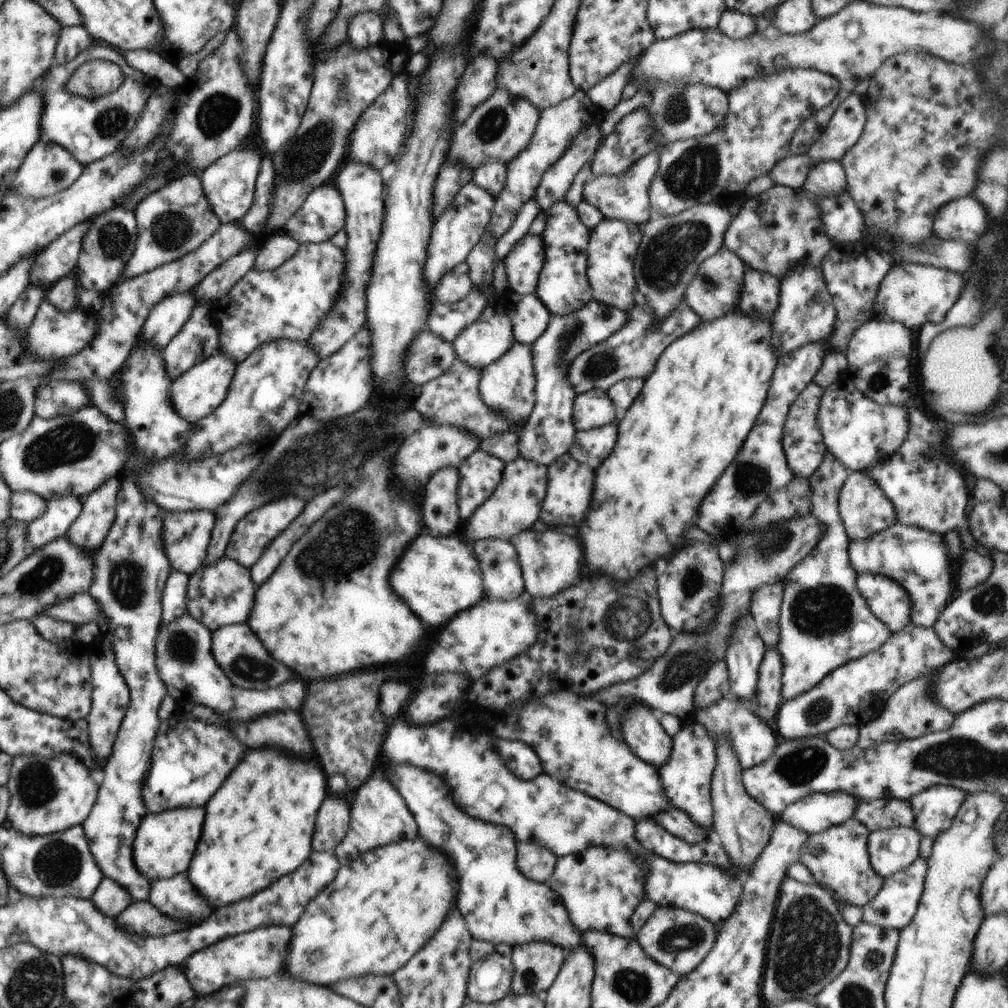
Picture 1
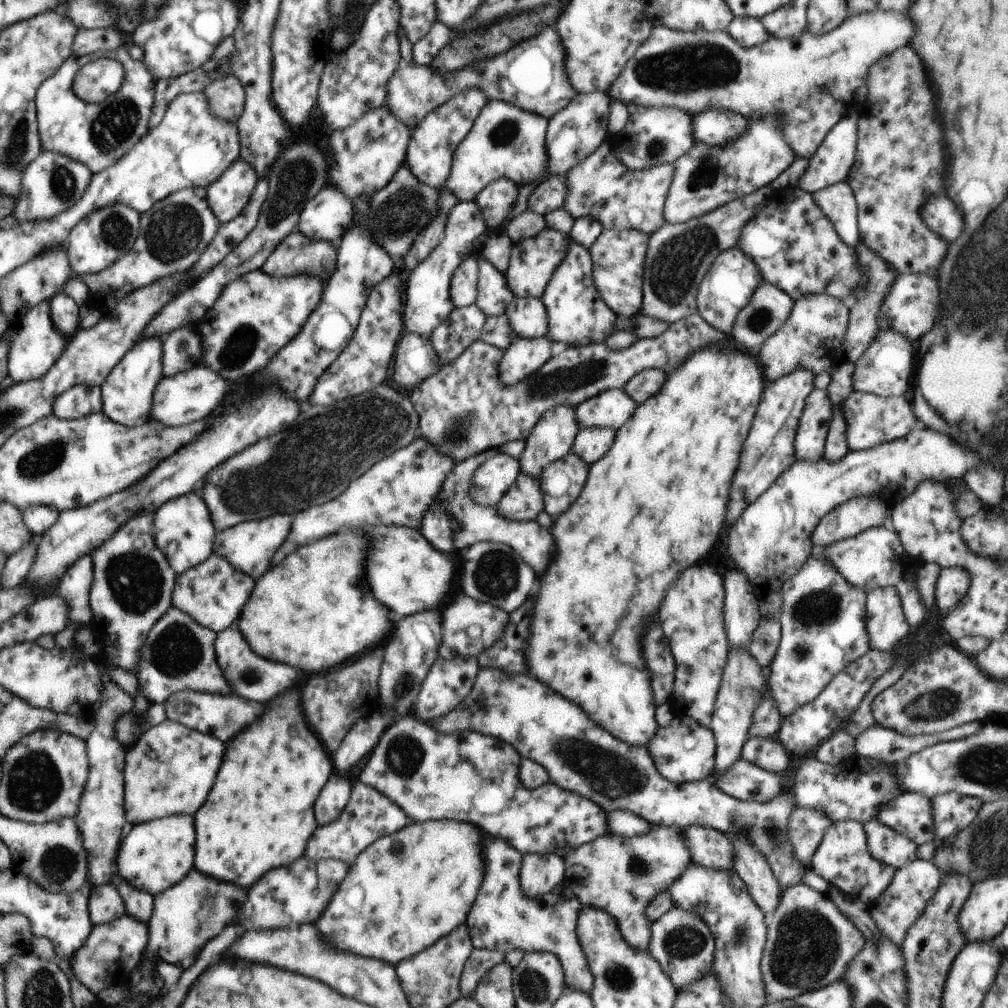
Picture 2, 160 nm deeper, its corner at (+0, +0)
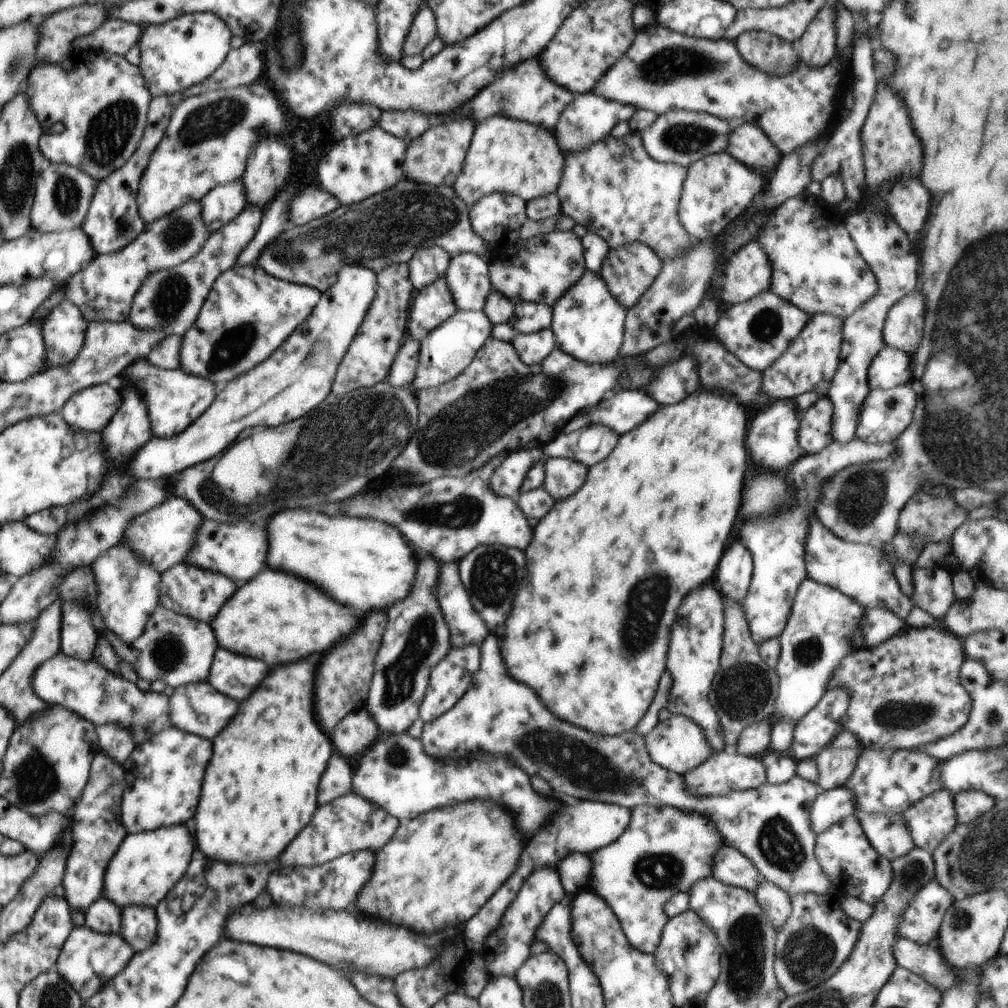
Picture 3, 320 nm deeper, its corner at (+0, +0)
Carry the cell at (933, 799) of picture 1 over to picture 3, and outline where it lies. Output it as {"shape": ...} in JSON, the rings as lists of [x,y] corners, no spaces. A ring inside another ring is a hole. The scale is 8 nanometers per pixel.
{"shape":[[[962,791],[953,796],[957,822],[962,824],[971,823],[988,812],[997,801],[990,794],[979,791]]]}

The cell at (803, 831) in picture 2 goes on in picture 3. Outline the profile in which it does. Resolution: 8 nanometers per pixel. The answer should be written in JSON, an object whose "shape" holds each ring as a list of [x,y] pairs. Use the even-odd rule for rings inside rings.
{"shape":[[[844,785],[829,791],[822,791],[813,802],[810,816],[817,836],[829,826],[839,823],[840,819],[857,815],[855,794]]]}

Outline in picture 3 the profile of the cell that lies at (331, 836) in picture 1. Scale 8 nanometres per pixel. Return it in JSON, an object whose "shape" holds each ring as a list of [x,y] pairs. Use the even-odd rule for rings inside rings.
{"shape":[[[332,754],[328,760],[328,766],[320,780],[318,790],[318,804],[330,804],[334,798],[350,792],[353,781],[353,773],[346,757],[340,754]]]}

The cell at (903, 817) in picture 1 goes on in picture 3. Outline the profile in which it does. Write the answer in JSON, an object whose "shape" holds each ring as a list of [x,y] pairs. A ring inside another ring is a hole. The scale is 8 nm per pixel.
{"shape":[[[946,789],[933,792],[902,813],[916,847],[932,853],[954,830],[958,822],[953,796]]]}

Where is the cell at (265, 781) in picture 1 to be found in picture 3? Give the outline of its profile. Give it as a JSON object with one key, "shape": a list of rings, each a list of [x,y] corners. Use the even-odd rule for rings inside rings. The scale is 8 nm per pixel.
{"shape":[[[298,660],[272,668],[248,700],[240,702],[236,716],[214,738],[214,754],[204,772],[202,796],[194,816],[196,840],[200,850],[214,860],[228,864],[272,862],[294,836],[312,820],[316,810],[316,792],[320,776],[332,756],[332,744],[314,720],[314,666],[308,660]]]}

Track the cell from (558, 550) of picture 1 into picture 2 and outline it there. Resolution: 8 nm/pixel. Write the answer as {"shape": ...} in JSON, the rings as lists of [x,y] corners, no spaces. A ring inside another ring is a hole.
{"shape":[[[490,449],[473,457],[468,457],[461,463],[456,463],[446,480],[440,487],[438,494],[438,502],[442,500],[442,508],[446,510],[446,514],[452,518],[452,540],[454,540],[454,548],[458,552],[470,548],[473,544],[496,541],[506,543],[510,548],[513,548],[534,570],[536,574],[542,574],[546,570],[546,566],[550,564],[550,558],[554,554],[554,540],[550,536],[550,532],[543,526],[539,526],[537,521],[513,521],[508,517],[501,515],[497,507],[482,506],[478,504],[471,495],[472,479],[476,469],[480,468],[483,462],[489,458],[500,454],[498,449]]]}

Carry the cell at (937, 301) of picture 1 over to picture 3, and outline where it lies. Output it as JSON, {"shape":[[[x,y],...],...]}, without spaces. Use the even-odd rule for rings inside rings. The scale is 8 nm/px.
{"shape":[[[914,292],[898,300],[886,315],[883,324],[885,346],[892,346],[902,352],[914,352],[924,330],[924,298]]]}

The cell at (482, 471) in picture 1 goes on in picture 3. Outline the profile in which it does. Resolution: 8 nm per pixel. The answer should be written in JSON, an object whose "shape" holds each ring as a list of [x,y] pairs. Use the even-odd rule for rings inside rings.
{"shape":[[[540,449],[512,451],[492,472],[490,483],[492,490],[500,496],[516,500],[528,471],[539,461],[544,462],[544,459],[545,454]]]}

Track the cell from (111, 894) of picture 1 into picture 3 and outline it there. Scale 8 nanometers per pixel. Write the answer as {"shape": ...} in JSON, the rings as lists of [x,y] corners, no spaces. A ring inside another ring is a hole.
{"shape":[[[100,897],[85,912],[84,926],[100,934],[116,934],[121,927],[121,911],[115,904]]]}

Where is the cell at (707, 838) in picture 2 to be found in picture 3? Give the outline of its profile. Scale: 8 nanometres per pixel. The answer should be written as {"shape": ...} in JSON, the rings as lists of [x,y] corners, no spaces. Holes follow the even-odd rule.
{"shape":[[[724,845],[712,867],[712,877],[724,884],[755,892],[763,880],[761,872],[738,849]]]}

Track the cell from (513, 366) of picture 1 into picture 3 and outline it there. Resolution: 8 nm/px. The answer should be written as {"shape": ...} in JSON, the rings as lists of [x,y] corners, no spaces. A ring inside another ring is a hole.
{"shape":[[[551,328],[535,333],[518,333],[514,335],[513,342],[517,354],[522,362],[533,369],[540,364],[555,349],[557,342]]]}

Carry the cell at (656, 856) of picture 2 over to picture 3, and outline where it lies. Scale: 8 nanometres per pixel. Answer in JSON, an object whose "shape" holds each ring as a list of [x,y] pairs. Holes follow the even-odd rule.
{"shape":[[[643,804],[640,806],[635,806],[631,810],[631,817],[628,823],[628,826],[624,829],[624,832],[617,838],[616,841],[612,841],[608,846],[598,849],[596,854],[592,854],[592,862],[594,862],[594,870],[590,874],[591,883],[587,887],[590,891],[599,891],[600,895],[608,903],[608,906],[612,908],[614,914],[619,918],[621,927],[623,928],[626,938],[629,940],[629,943],[637,948],[640,952],[655,954],[656,948],[658,948],[658,943],[661,939],[662,931],[664,930],[665,924],[669,921],[669,916],[665,911],[665,904],[678,893],[688,893],[692,888],[694,883],[698,883],[699,880],[707,879],[712,877],[712,867],[715,864],[715,859],[719,854],[719,851],[725,845],[724,837],[721,835],[721,832],[715,827],[715,824],[712,822],[712,819],[705,815],[704,813],[695,811],[694,809],[683,811],[681,808],[665,806],[658,808],[656,805],[650,806],[649,804]]]}

